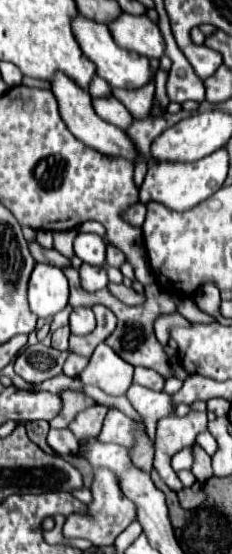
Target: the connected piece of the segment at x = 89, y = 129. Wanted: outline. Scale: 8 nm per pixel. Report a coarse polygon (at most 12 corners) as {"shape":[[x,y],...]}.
{"shape":[[72,78],[50,80],[64,124],[102,154],[136,160],[128,134],[102,120]]}

